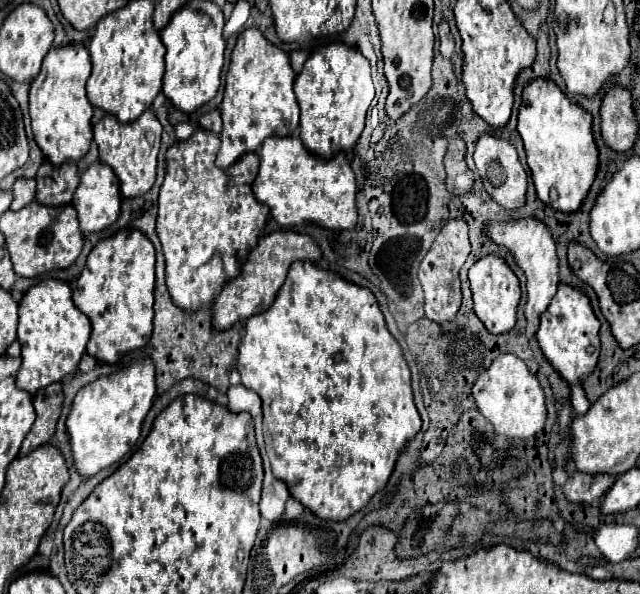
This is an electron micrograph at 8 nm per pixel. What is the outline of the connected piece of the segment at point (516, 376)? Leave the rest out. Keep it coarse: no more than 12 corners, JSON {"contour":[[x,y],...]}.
{"contour":[[500,355],[472,385],[476,409],[508,441],[546,421],[538,379]]}

